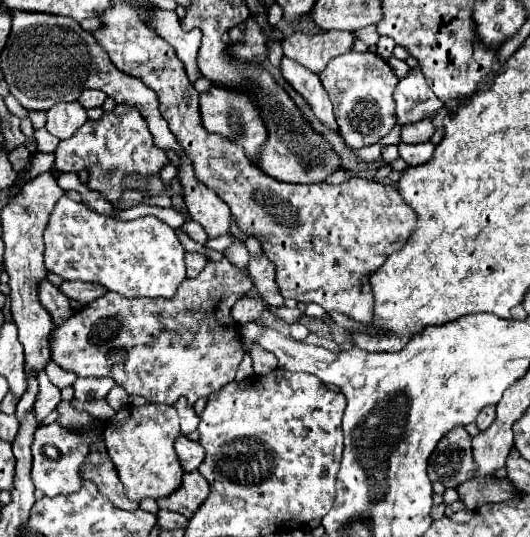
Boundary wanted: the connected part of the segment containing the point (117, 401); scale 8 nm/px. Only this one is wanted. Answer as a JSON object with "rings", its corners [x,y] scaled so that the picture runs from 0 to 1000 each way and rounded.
{"rings":[[[217,717],[200,737],[200,747],[204,747],[204,752],[217,765],[225,765],[230,758],[236,758],[242,752],[242,743],[243,736],[223,717]]]}

